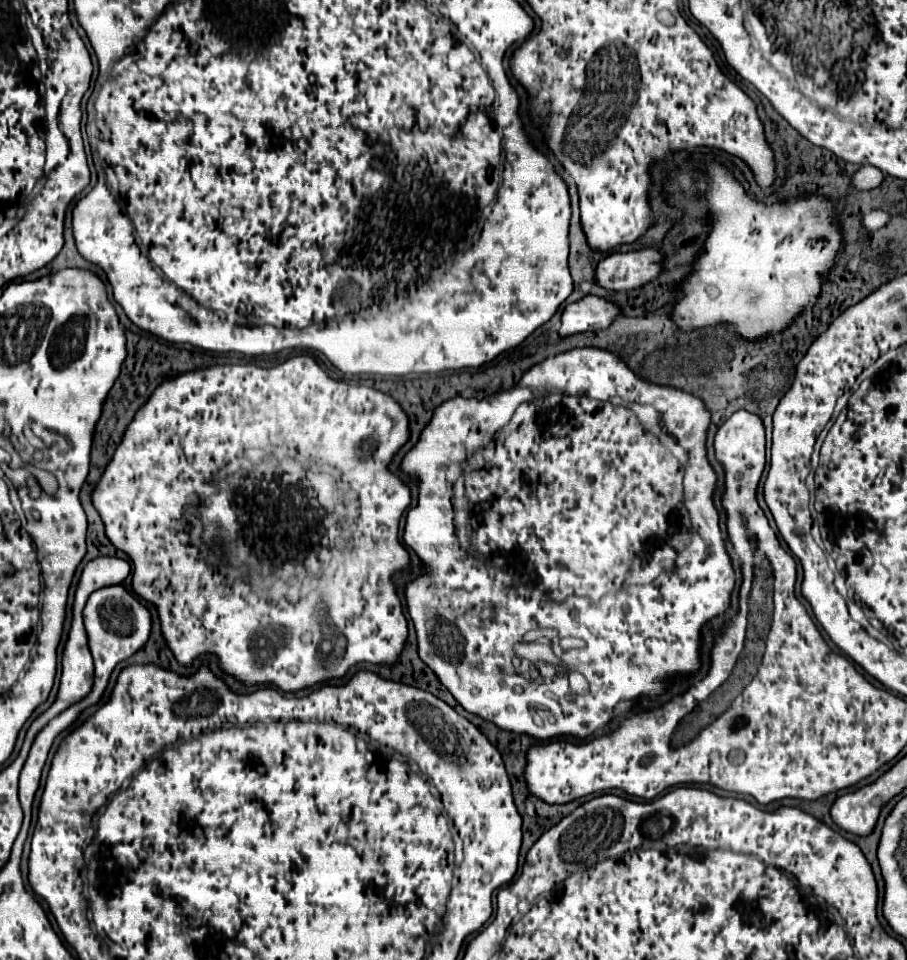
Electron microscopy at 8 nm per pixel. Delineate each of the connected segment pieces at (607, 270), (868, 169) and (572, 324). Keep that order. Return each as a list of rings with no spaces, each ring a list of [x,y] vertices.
[[[658,250],[612,252],[596,266],[596,282],[606,290],[634,290],[656,278],[662,270],[662,254]]]
[[[862,166],[852,176],[854,190],[872,190],[872,188],[880,186],[880,182],[882,182],[882,172],[878,168],[872,168],[872,166]]]
[[[586,296],[574,304],[568,304],[562,310],[558,334],[566,338],[566,336],[580,334],[586,330],[608,328],[618,314],[620,310],[612,302],[598,296]]]

